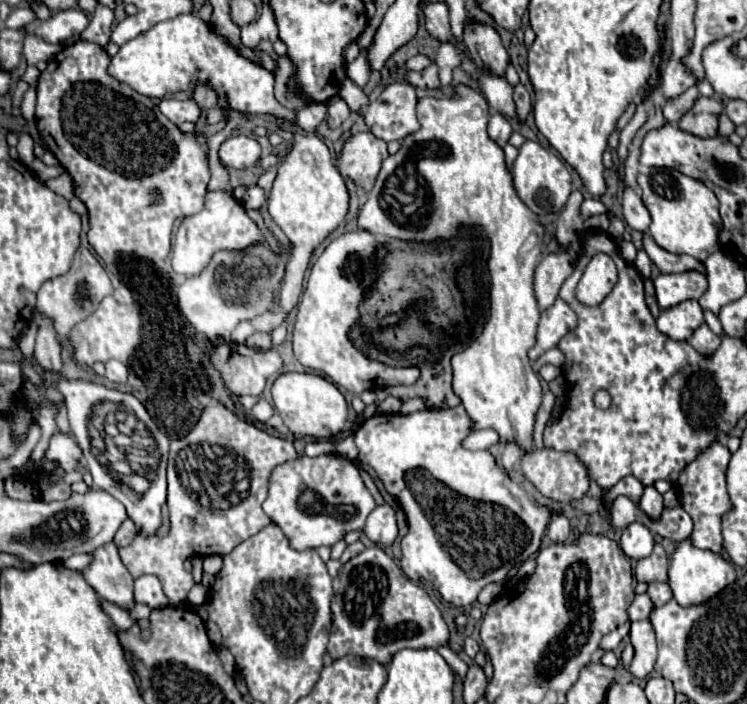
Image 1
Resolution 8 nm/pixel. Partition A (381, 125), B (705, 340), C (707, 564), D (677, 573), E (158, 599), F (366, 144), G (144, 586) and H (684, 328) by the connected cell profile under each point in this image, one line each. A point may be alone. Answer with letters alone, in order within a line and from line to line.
A
B
C D
E G
F
H

